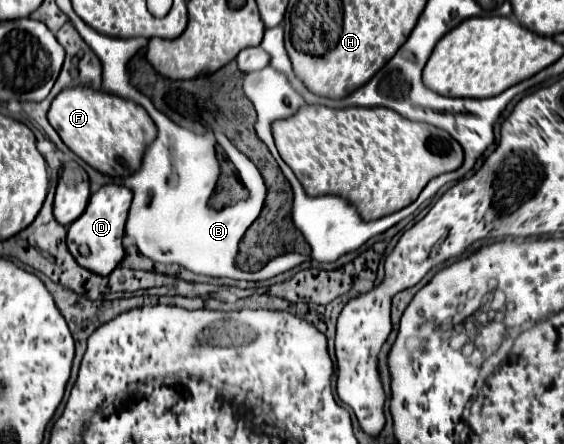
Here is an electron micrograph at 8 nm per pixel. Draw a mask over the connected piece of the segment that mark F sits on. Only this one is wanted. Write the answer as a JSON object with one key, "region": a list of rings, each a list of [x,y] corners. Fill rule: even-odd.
{"region":[[[91,87],[63,89],[53,99],[47,119],[77,157],[111,177],[125,177],[127,173],[133,173],[139,167],[143,149],[147,149],[147,145],[155,139],[155,123],[139,103],[107,91],[95,91]]]}

